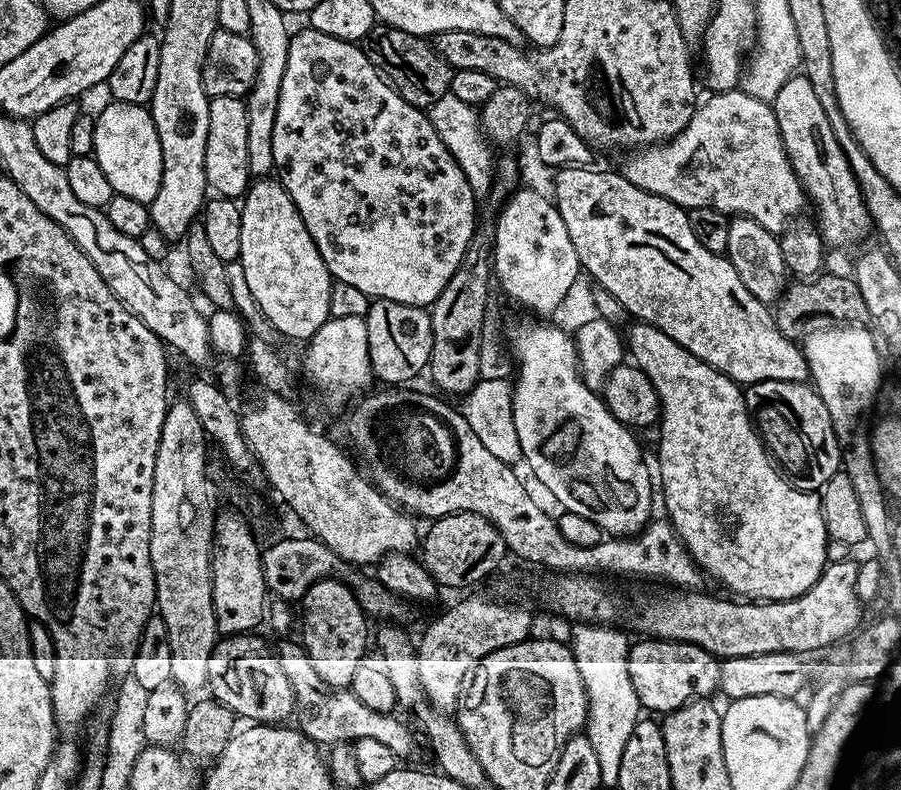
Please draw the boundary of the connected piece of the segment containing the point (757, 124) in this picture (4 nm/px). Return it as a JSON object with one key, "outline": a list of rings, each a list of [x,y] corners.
{"outline":[[[733,90],[731,92],[712,92],[709,100],[704,105],[701,103],[699,107],[693,111],[692,117],[688,125],[680,131],[679,134],[672,137],[671,140],[665,140],[658,144],[650,144],[647,146],[637,147],[624,160],[624,165],[618,168],[620,175],[626,178],[626,182],[634,182],[634,186],[638,186],[642,190],[646,190],[650,194],[658,194],[662,198],[666,198],[670,202],[674,202],[682,209],[689,208],[713,208],[719,212],[733,216],[748,216],[754,222],[758,222],[758,226],[762,226],[767,232],[775,232],[777,234],[789,227],[790,222],[800,211],[806,208],[806,197],[804,188],[800,185],[799,178],[796,177],[791,162],[788,160],[787,151],[784,149],[783,142],[779,136],[778,122],[772,113],[772,105],[766,101],[760,101],[758,98],[752,98],[748,94]]]}

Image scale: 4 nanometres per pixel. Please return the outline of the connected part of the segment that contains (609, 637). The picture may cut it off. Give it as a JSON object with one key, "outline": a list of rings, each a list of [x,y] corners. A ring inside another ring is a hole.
{"outline":[[[577,623],[570,647],[576,663],[584,698],[587,701],[586,735],[600,762],[619,757],[620,750],[632,732],[642,709],[625,670],[630,640],[617,629],[603,624]]]}

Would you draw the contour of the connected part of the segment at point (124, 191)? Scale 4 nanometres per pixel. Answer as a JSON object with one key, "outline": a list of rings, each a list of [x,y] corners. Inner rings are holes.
{"outline":[[[112,100],[94,116],[94,146],[92,151],[98,166],[102,166],[102,174],[106,174],[113,193],[117,196],[135,198],[137,202],[151,205],[152,199],[158,194],[158,186],[162,182],[162,146],[158,142],[158,130],[154,126],[151,111],[145,105],[131,104]]]}

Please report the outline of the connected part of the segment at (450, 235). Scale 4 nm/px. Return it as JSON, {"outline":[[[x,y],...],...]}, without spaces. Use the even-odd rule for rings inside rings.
{"outline":[[[307,26],[301,28],[301,32],[297,36],[295,33],[288,41],[286,75],[282,77],[282,94],[278,98],[280,185],[290,194],[294,206],[298,206],[298,214],[302,214],[302,222],[306,222],[306,230],[310,230],[310,238],[314,238],[314,246],[318,246],[318,254],[322,254],[322,262],[326,262],[328,273],[332,275],[333,280],[347,282],[357,290],[362,290],[362,294],[370,298],[412,304],[416,308],[431,306],[438,298],[438,294],[442,294],[446,282],[450,282],[454,270],[460,265],[468,244],[472,241],[472,234],[478,226],[477,197],[470,184],[466,182],[466,176],[462,174],[458,162],[454,162],[442,138],[438,138],[438,130],[434,130],[434,126],[428,120],[427,111],[403,100],[372,65],[370,58],[366,58],[359,43],[342,38],[330,38],[330,34],[322,34]]]}

